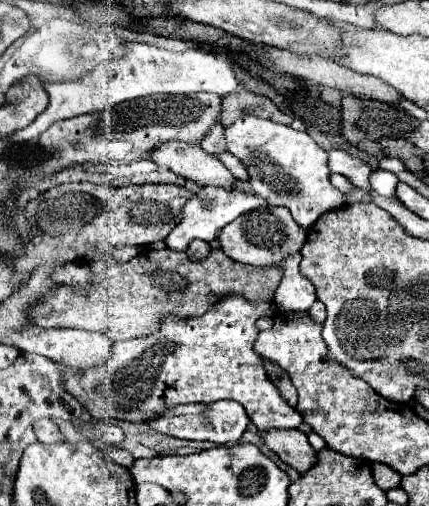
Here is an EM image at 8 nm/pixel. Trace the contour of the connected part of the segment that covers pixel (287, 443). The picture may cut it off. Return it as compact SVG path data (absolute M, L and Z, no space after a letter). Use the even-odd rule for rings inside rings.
M267 430L261 434L269 450L273 450L285 464L305 474L315 464L317 452L309 446L307 436L299 430Z

